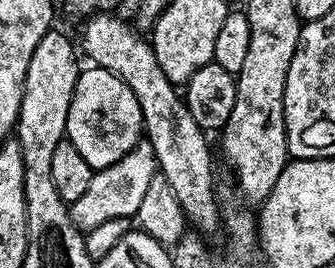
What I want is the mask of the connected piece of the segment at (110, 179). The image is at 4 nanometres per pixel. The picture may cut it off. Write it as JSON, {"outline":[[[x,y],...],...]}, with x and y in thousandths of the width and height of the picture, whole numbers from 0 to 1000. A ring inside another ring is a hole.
{"outline":[[[415,519],[412,541],[382,575],[370,575],[358,604],[284,638],[275,679],[263,679],[263,709],[251,709],[248,731],[206,765],[215,828],[239,858],[266,858],[299,843],[299,828],[322,828],[322,813],[409,810],[418,754],[442,709],[442,679],[454,679],[469,642],[472,597],[445,519]]]}

